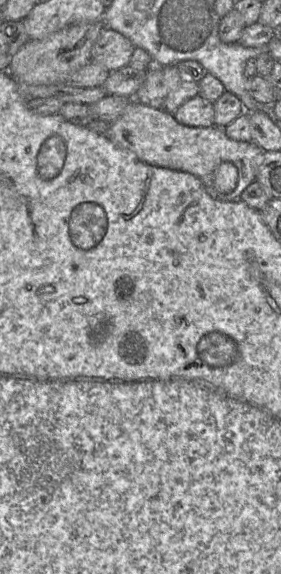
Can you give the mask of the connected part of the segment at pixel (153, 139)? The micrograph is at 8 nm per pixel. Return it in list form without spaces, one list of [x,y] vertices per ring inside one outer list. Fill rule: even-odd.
[[[134,98],[121,116],[111,124],[109,139],[117,146],[134,152],[147,164],[193,174],[202,181],[212,198],[221,201],[240,199],[244,189],[256,180],[265,152],[253,141],[230,139],[221,127],[186,126],[179,123],[173,114],[146,106]],[[223,162],[233,163],[238,171],[237,185],[227,194],[219,192],[214,185],[214,172]]]

